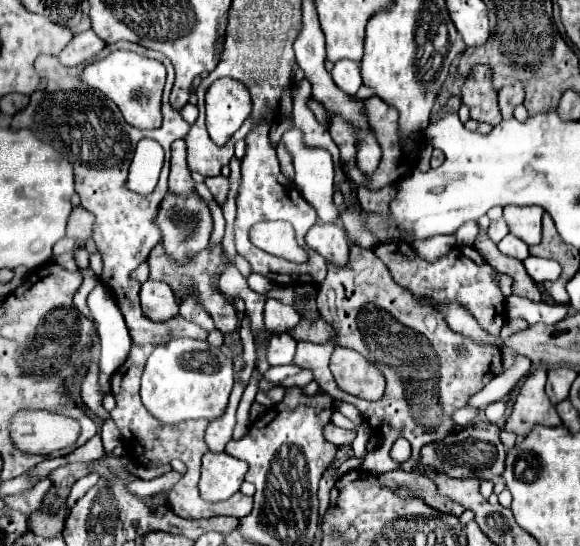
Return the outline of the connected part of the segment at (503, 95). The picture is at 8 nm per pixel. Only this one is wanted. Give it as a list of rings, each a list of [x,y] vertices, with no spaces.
[[[510,85],[506,89],[498,91],[498,107],[504,119],[512,119],[514,107],[524,101],[524,89],[522,85]]]

